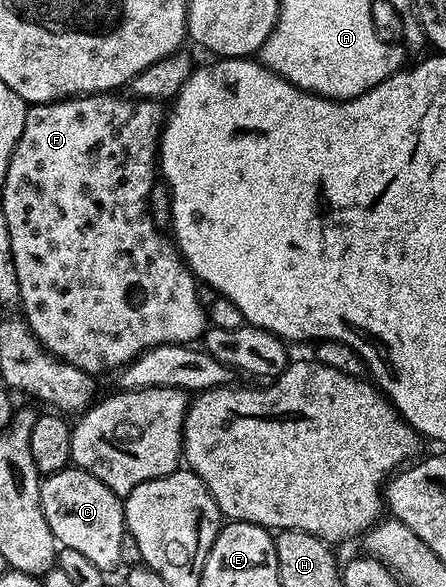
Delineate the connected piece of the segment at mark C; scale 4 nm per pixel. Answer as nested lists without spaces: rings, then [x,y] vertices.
[[[70,466],[50,472],[41,482],[41,509],[51,534],[61,548],[70,548],[83,554],[95,566],[112,570],[121,564],[119,546],[125,531],[125,506],[122,497],[99,482],[92,472]]]

